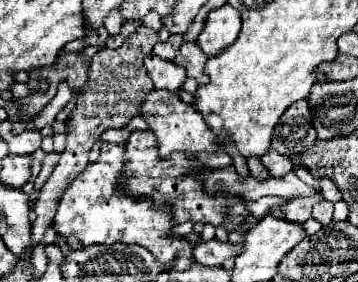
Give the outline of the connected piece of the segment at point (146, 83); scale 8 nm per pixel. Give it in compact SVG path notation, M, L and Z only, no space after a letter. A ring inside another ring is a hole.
M140 26L124 40L120 48L116 50L102 48L92 56L88 86L84 88L84 94L80 94L80 98L76 100L76 108L70 112L66 120L66 150L62 152L58 166L46 180L44 188L40 190L38 202L34 204L34 212L38 214L38 218L32 224L32 242L30 242L32 248L36 248L42 242L46 228L52 226L60 196L64 194L66 186L86 168L92 144L100 140L102 132L110 128L124 128L134 116L140 114L140 106L146 100L146 94L152 92L154 88L152 80L146 74L144 58L152 52L156 42L158 42L156 32L146 26Z

